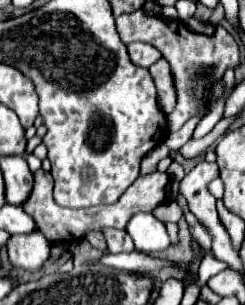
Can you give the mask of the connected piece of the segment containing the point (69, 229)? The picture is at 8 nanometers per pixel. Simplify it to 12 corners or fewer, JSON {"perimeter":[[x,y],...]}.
{"perimeter":[[35,171],[23,209],[49,243],[125,229],[167,201],[169,175],[139,175],[113,205],[65,209],[51,173]]}

